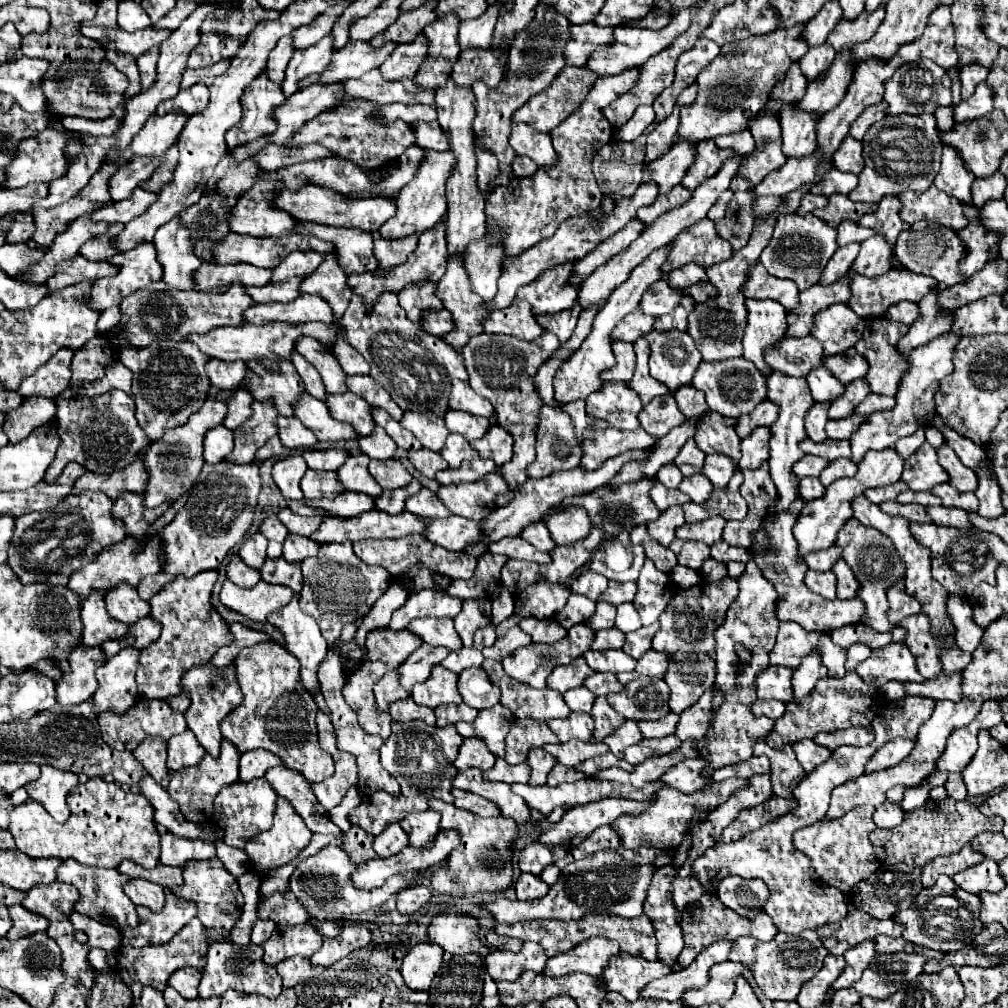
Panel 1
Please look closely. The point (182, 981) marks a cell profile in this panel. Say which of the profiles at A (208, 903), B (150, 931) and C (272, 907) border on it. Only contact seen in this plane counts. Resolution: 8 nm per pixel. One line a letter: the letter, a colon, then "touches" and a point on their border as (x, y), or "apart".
A: apart
B: apart
C: apart

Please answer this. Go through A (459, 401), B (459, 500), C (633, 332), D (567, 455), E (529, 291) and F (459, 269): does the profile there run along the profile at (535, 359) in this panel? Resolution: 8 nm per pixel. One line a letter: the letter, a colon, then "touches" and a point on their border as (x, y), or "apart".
A: touches (483, 397)
B: touches (503, 492)
C: apart
D: touches (535, 442)
E: apart
F: touches (470, 339)

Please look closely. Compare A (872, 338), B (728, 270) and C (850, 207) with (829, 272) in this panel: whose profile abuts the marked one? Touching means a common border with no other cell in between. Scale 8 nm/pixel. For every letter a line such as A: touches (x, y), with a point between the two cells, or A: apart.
A: apart
B: apart
C: apart

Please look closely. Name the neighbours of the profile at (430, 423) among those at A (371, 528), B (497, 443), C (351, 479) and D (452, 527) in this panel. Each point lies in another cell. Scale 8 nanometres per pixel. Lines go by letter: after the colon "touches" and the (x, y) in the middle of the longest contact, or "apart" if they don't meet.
A: apart
B: apart
C: apart
D: apart

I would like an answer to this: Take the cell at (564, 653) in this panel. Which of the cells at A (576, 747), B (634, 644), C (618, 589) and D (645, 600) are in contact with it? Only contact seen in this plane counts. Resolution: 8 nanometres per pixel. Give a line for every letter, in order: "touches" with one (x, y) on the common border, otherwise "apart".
A: apart
B: apart
C: apart
D: apart

